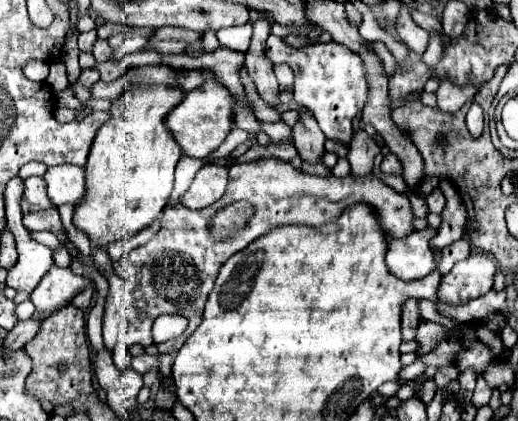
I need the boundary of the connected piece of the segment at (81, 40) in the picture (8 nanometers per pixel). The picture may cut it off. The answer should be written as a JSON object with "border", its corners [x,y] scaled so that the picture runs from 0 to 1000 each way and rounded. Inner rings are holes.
{"border":[[[178,69],[170,78],[154,78],[151,83],[151,112],[154,112],[154,121],[178,121],[178,107],[181,107],[185,93],[189,93],[185,69]]]}

